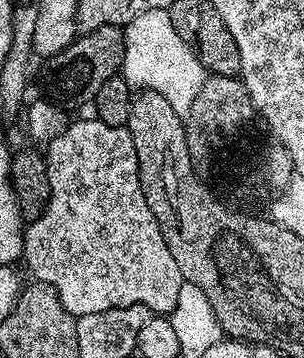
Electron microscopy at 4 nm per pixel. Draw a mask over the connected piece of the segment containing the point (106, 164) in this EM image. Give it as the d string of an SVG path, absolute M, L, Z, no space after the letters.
M87 116L67 125L44 150L48 168L50 198L42 215L25 227L22 236L22 258L33 277L52 284L72 315L105 312L126 305L143 305L158 316L170 316L180 295L182 273L164 244L164 236L148 208L142 191L136 160L136 144L125 126L104 124Z

